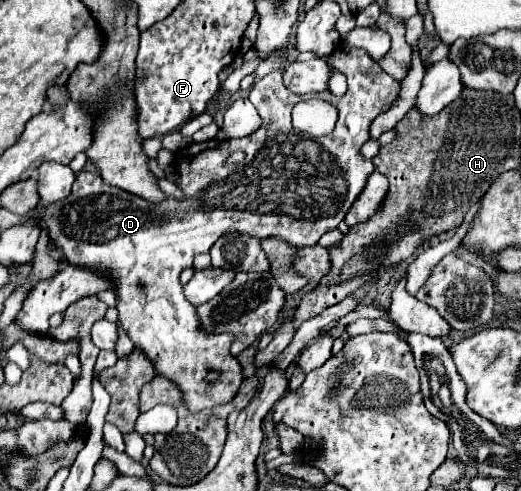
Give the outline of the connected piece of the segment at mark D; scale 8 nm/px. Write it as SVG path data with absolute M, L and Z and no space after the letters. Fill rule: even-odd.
M336 49L330 57L330 63L348 77L348 91L342 97L334 97L330 91L312 95L332 103L338 109L338 123L330 135L308 137L302 133L294 133L290 125L290 111L294 103L306 97L292 95L290 91L286 91L280 71L272 71L264 79L256 81L248 95L252 105L258 109L258 115L262 117L262 125L256 133L232 141L210 139L204 143L190 143L186 149L178 151L180 157L176 157L174 163L178 173L176 187L180 187L184 199L166 195L166 199L152 203L134 193L104 183L100 175L80 171L76 175L72 193L62 201L52 203L46 209L46 215L42 215L42 227L50 229L52 243L58 247L58 251L62 251L62 255L70 263L102 269L110 273L110 277L114 277L120 295L116 309L120 313L124 333L132 339L136 349L144 351L144 355L152 361L158 375L172 381L182 391L184 405L190 413L230 403L238 387L242 385L244 373L240 361L230 353L234 335L216 335L204 331L196 309L188 303L188 299L182 293L182 285L178 281L180 271L192 267L196 253L206 253L220 235L230 231L248 233L258 239L280 237L294 247L316 245L322 233L338 227L338 223L344 219L346 211L354 203L358 191L362 191L366 175L374 171L372 161L366 161L360 155L360 145L370 139L368 127L374 121L374 117L388 111L390 105L398 99L402 81L396 81L394 77L384 73L380 65L364 49ZM236 151L246 153L244 161L228 163L226 159ZM208 373L216 373L218 377L214 381L208 381Z

